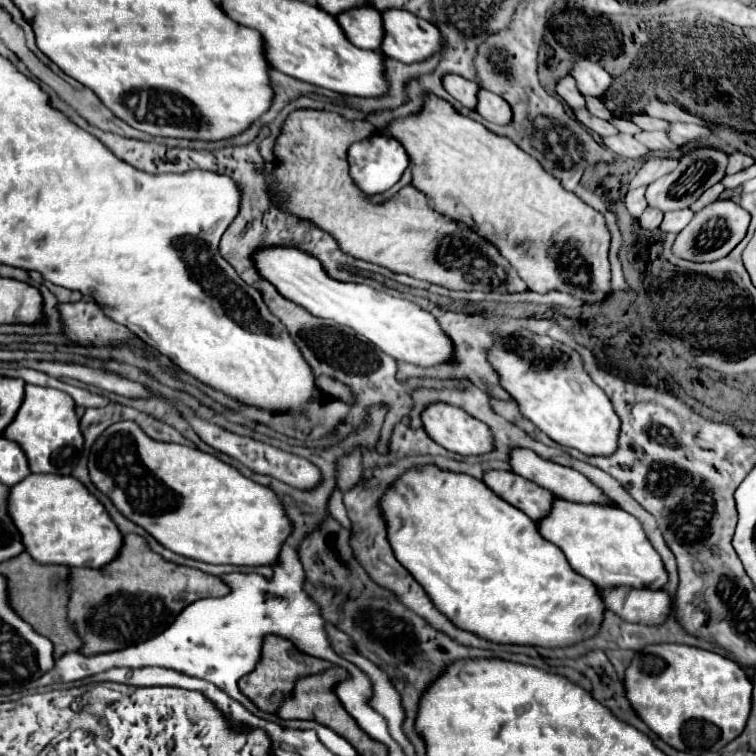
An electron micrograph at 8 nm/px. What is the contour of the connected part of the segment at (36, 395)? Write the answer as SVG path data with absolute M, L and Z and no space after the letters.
M26 385L24 403L18 409L12 425L2 433L2 437L16 441L24 449L32 473L70 475L72 469L76 467L76 463L82 455L84 437L82 437L80 421L76 417L74 407L76 405L74 405L72 397L58 389Z

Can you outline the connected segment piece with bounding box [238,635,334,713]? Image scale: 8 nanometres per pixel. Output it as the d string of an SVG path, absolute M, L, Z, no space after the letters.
M268 635L264 639L262 657L260 657L256 669L252 673L244 675L238 681L238 685L240 685L242 693L248 695L258 709L262 709L266 713L276 713L280 703L284 703L286 697L290 697L290 693L292 693L298 679L320 673L320 671L326 671L330 667L334 667L334 663L312 657L308 653L302 653L290 639L284 639L284 637L278 637L278 635Z

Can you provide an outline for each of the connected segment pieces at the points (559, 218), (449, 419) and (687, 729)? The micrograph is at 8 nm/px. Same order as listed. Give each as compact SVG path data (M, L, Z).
M428 95L426 97L426 103L424 103L424 109L420 111L420 115L416 117L406 117L406 119L398 119L394 121L386 135L392 135L396 137L406 153L410 155L412 163L414 163L414 169L412 169L412 185L416 189L420 189L422 193L426 193L430 197L430 201L436 205L436 209L440 209L440 213L444 213L446 217L454 219L456 223L464 223L466 227L470 227L474 233L478 233L482 239L486 239L488 243L496 245L496 249L502 253L502 257L506 257L512 267L518 271L518 275L524 279L524 283L528 285L530 291L536 291L536 293L546 293L546 291L566 291L568 295L572 295L574 299L580 299L588 305L600 305L610 293L612 293L612 285L610 285L610 259L608 259L608 249L610 249L610 233L608 233L608 227L606 227L606 221L604 221L604 215L598 213L596 209L592 209L590 205L586 205L580 197L576 197L574 193L566 191L560 181L556 177L552 177L550 173L546 173L542 169L542 165L530 157L528 153L524 153L516 143L512 143L508 137L500 137L500 135L494 135L492 131L488 131L484 125L460 115L454 111L454 107L434 95Z
M434 403L422 413L424 431L444 449L470 457L486 455L494 449L494 437L488 425L468 417L462 409Z
M650 645L626 669L626 697L640 719L674 749L714 753L744 731L752 709L752 681L736 661L714 651L688 645Z

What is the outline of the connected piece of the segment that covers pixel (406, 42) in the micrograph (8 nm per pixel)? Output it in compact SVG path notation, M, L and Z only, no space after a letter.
M402 9L382 11L382 17L386 29L382 53L386 57L400 63L422 63L444 53L446 39L430 21Z

